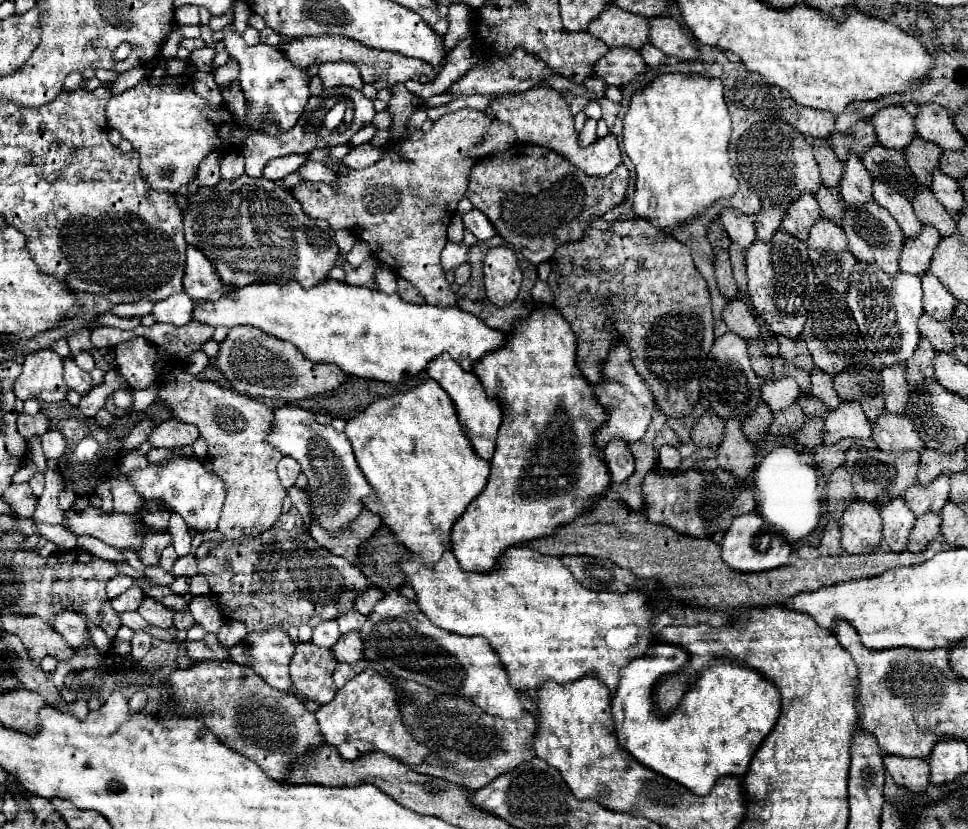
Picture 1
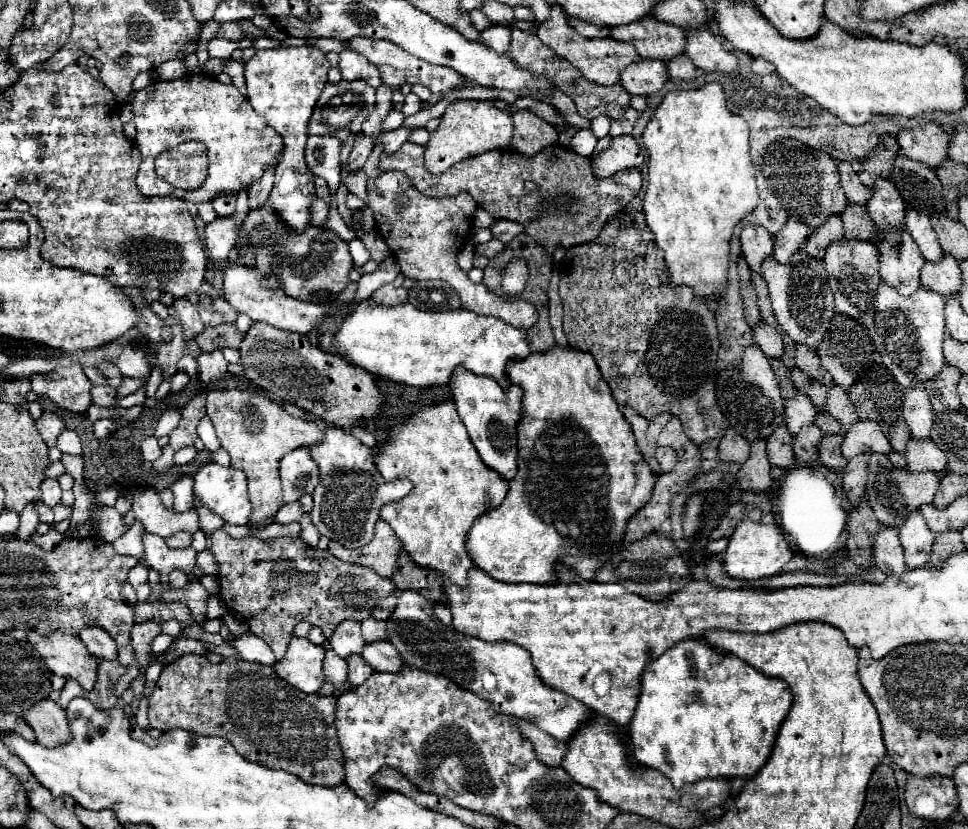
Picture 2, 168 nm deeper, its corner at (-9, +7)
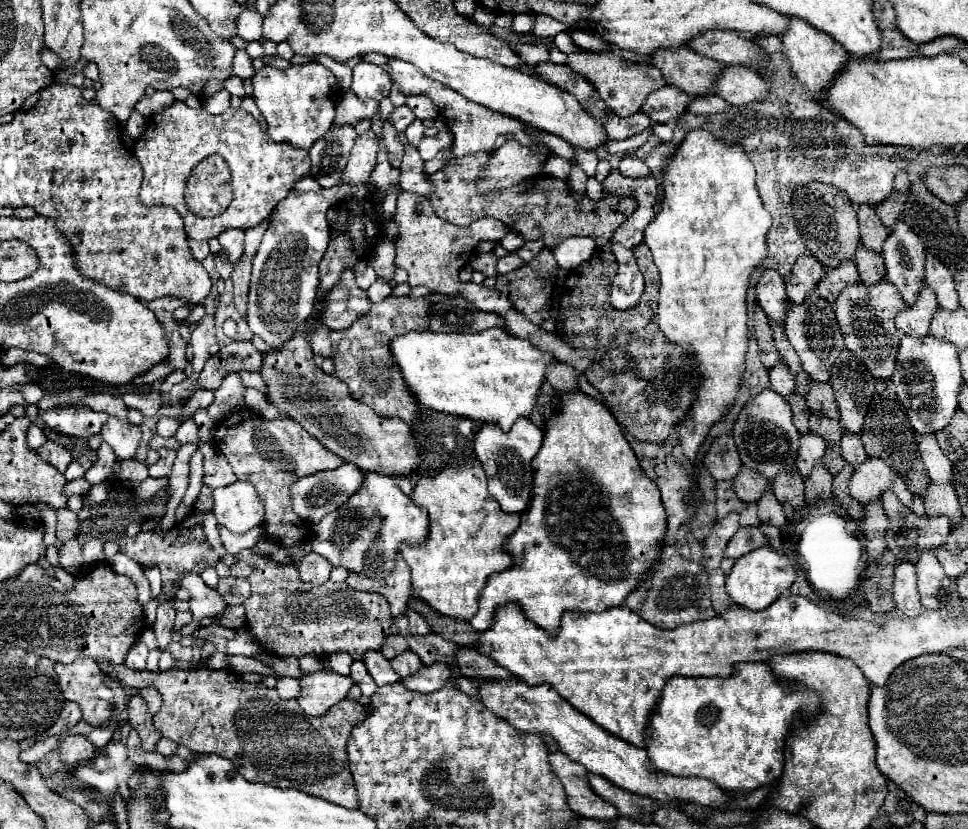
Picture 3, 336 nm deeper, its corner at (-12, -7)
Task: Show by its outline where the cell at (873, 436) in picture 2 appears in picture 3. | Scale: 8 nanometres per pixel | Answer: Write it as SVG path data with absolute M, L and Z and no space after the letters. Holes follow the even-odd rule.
M870 456L862 464L858 464L850 478L850 494L860 502L866 504L878 498L884 490L892 490L898 494L904 506L910 506L912 492L906 488L902 476L898 476L884 460Z

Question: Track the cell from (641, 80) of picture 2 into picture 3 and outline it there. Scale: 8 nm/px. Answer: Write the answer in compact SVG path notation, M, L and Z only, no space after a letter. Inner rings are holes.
M666 84L664 88L658 88L656 92L648 94L642 112L650 116L652 122L670 122L670 120L678 120L678 116L686 110L690 100L692 98L680 88Z

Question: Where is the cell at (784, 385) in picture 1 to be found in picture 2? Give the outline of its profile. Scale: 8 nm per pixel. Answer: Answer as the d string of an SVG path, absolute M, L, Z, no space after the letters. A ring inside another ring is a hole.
M797 392L797 396L785 404L785 426L789 434L797 436L803 426L813 424L815 414L817 408L811 404L811 400L805 394Z

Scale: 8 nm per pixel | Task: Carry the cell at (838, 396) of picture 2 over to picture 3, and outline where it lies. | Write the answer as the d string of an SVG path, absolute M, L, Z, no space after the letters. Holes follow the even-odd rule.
M844 432L842 434L842 438L840 438L840 450L842 450L844 460L848 460L852 468L856 468L860 462L866 460L866 450L862 446L860 434L856 434L856 432Z

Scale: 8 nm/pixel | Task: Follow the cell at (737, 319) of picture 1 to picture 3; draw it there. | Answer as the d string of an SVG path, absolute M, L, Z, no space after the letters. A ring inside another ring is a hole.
M780 360L780 364L776 364L776 368L770 370L770 388L780 392L782 396L794 392L794 376L784 360Z

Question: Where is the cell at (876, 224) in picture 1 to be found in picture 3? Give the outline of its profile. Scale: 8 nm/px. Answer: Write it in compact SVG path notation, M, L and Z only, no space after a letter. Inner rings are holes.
M924 284L924 288L920 288L920 296L916 298L916 304L912 304L912 306L906 304L900 310L900 316L896 316L896 328L900 328L902 332L908 332L912 336L928 334L930 320L932 320L936 306L938 306L936 294L928 288L928 284Z

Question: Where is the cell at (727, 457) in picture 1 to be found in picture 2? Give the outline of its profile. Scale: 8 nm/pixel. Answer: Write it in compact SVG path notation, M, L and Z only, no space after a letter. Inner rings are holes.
M753 442L751 444L751 456L749 460L739 466L737 480L745 492L767 492L773 486L771 480L771 464L767 460L765 442Z

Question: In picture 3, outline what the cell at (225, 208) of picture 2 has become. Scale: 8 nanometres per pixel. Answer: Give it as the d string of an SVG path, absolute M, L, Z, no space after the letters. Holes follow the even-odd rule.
M230 228L228 232L220 232L218 242L222 244L222 248L228 252L230 262L234 264L240 254L242 254L242 246L244 246L244 232L240 232L238 228Z

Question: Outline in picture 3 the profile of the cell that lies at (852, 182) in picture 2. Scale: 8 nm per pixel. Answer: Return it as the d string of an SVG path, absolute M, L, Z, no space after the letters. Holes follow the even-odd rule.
M862 204L858 208L858 222L860 222L860 238L864 246L882 252L882 242L888 236L888 228L882 224L882 220L876 216L870 204Z

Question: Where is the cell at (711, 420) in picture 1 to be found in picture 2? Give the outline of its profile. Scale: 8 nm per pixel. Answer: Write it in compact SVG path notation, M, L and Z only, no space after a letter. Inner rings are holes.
M727 430L727 436L719 442L719 458L725 462L743 464L749 458L749 442L735 430Z

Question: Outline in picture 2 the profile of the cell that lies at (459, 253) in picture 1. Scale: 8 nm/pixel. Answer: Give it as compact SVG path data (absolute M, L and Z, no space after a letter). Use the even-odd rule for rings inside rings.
M493 238L493 240L489 240L487 244L479 244L477 248L475 248L475 252L477 254L483 254L483 256L487 256L487 258L493 258L493 256L497 256L499 252L503 252L505 250L505 244L503 242L499 242L497 238Z

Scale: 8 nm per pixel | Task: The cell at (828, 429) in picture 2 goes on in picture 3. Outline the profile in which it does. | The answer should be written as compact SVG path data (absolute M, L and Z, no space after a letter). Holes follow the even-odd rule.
M828 444L822 462L824 462L824 466L826 466L826 470L828 470L830 474L840 472L840 468L844 466L844 458L842 458L842 454L840 454L840 448L838 448L836 444Z

